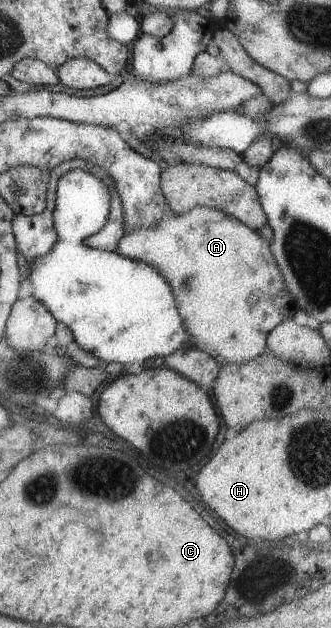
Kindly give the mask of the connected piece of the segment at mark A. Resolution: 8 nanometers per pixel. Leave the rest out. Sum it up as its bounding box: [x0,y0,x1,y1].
[115,206,297,364]

